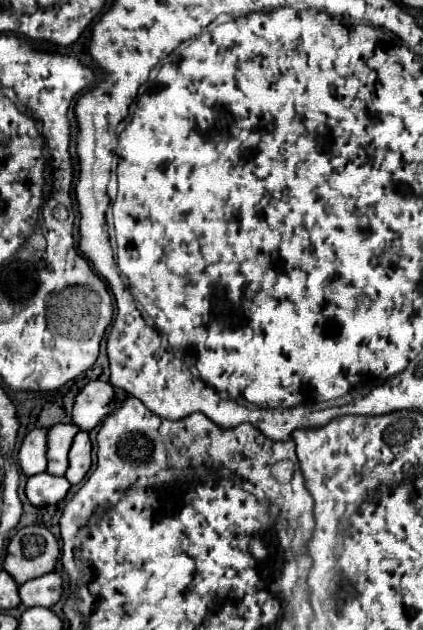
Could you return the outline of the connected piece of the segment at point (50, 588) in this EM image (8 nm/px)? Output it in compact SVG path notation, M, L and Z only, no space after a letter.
M49 573L19 587L19 597L25 607L53 607L61 599L61 595L63 577L59 573Z

